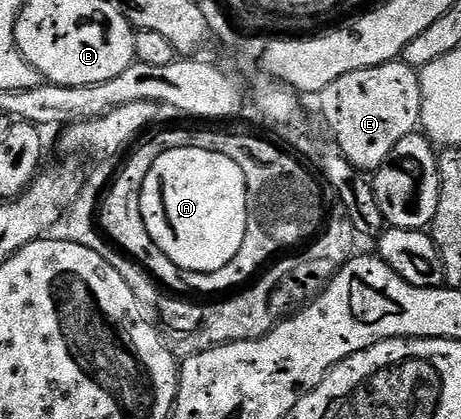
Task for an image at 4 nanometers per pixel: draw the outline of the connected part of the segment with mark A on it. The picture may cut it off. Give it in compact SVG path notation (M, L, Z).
M184 146L163 152L147 172L141 193L143 224L155 244L183 272L215 272L223 268L243 248L249 232L249 185L243 168L226 154Z

